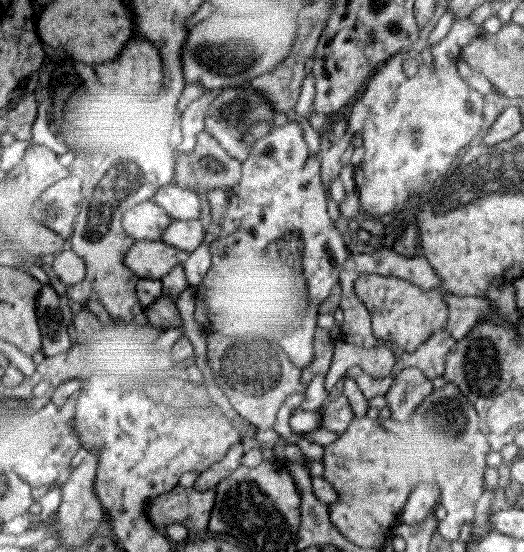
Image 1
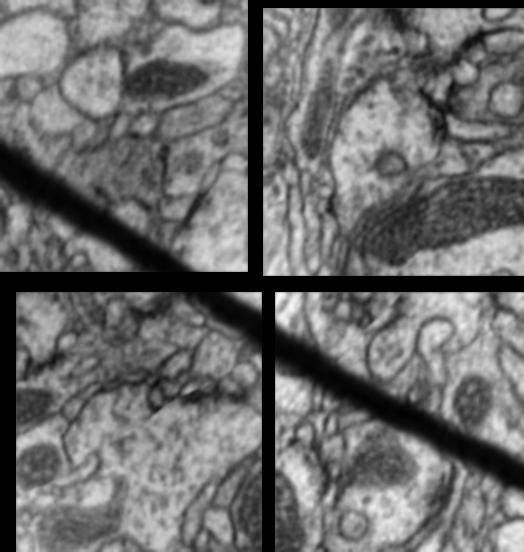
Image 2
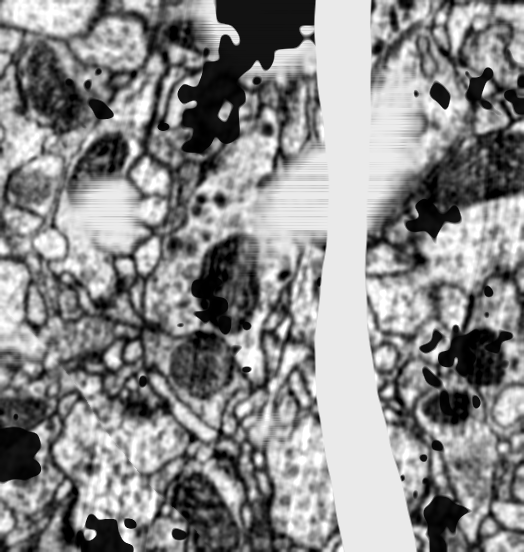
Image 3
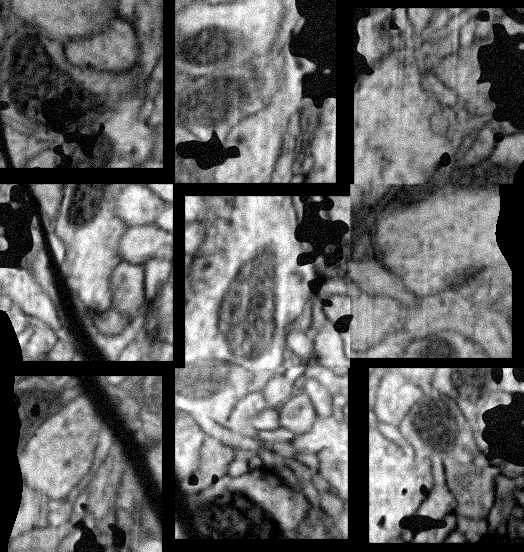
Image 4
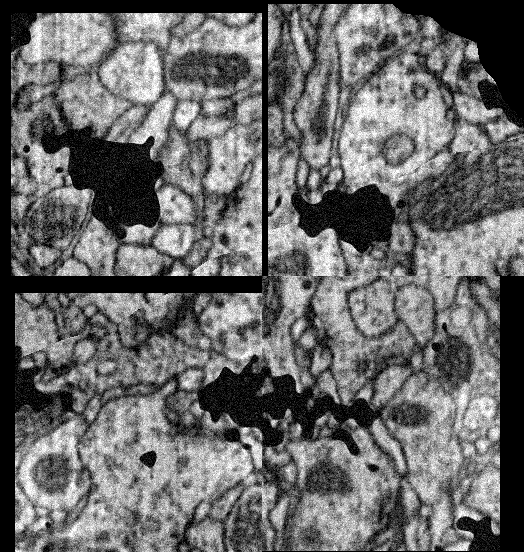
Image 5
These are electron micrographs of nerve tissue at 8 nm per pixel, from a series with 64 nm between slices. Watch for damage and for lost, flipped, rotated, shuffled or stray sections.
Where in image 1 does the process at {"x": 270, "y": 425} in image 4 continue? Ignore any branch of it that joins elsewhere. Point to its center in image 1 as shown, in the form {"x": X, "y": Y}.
{"x": 306, "y": 421}

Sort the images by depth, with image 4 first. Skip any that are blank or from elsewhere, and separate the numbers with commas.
4, 1, 3, 5, 2

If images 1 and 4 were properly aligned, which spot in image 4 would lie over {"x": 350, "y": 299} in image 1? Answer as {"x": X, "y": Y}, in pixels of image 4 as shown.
{"x": 321, "y": 322}

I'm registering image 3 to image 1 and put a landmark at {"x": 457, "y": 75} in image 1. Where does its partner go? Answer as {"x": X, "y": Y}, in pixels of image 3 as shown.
{"x": 447, "y": 70}

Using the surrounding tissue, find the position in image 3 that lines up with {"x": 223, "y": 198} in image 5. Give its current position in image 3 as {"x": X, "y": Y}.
{"x": 195, "y": 168}

